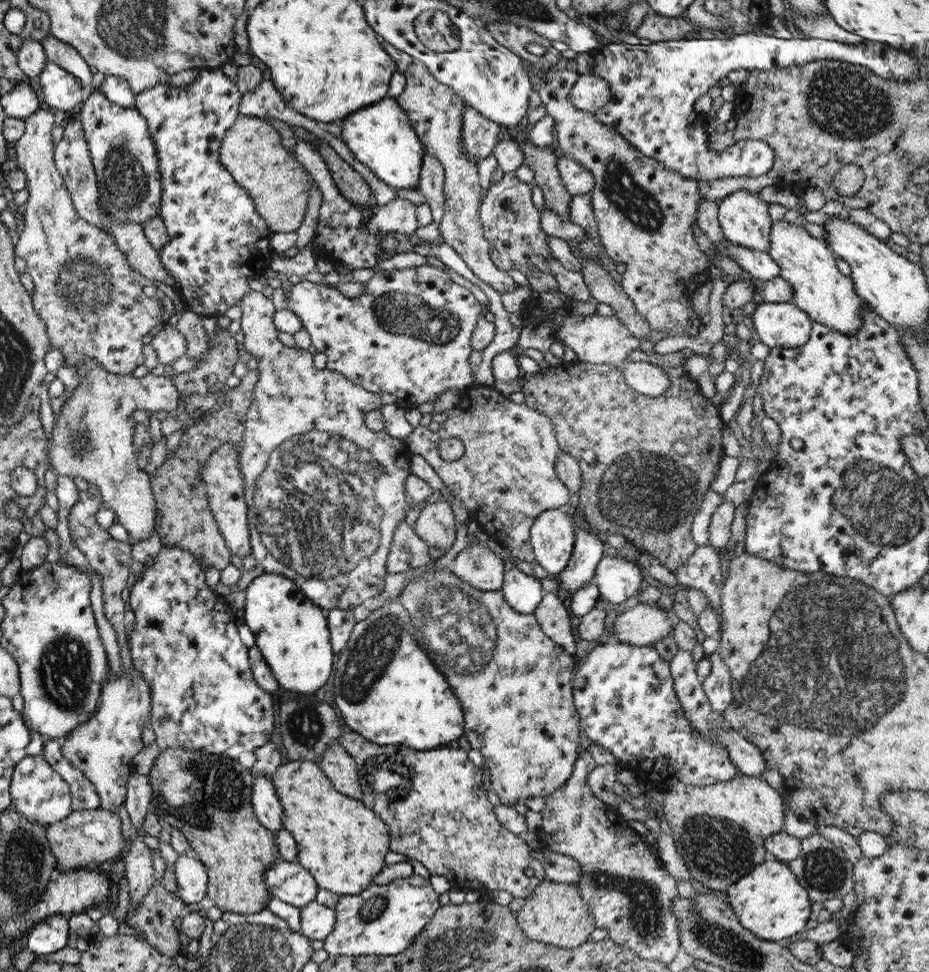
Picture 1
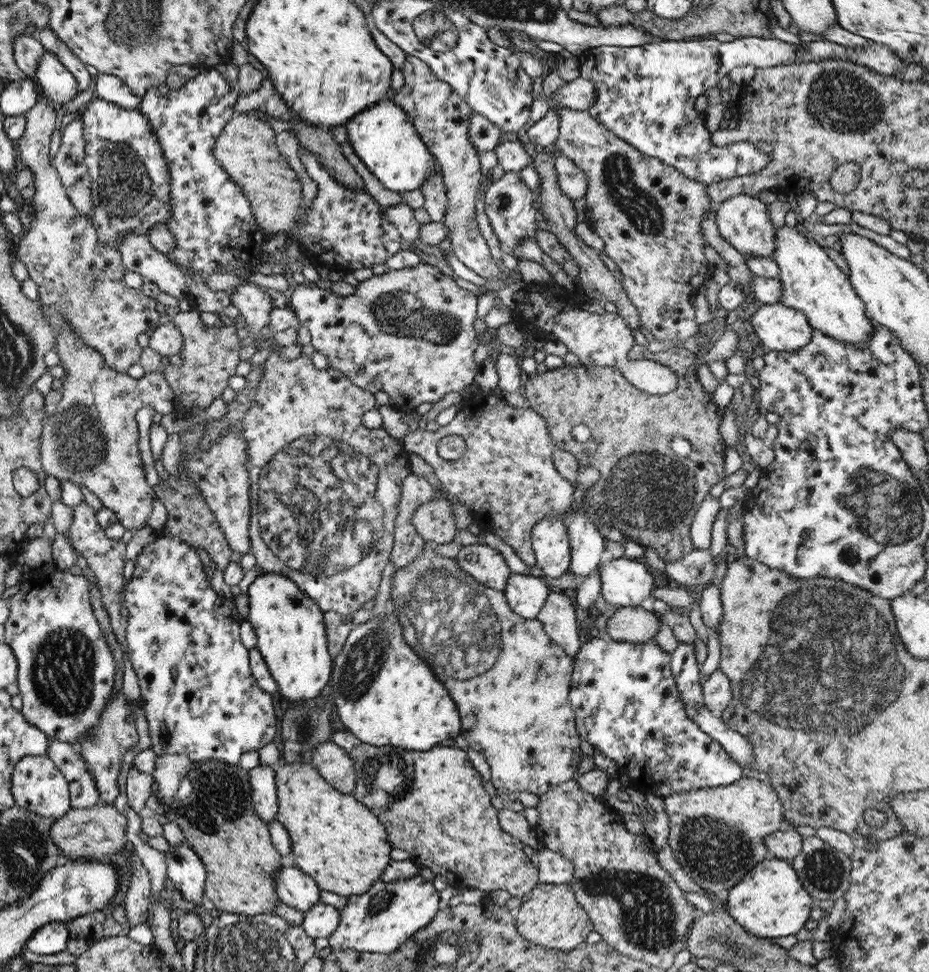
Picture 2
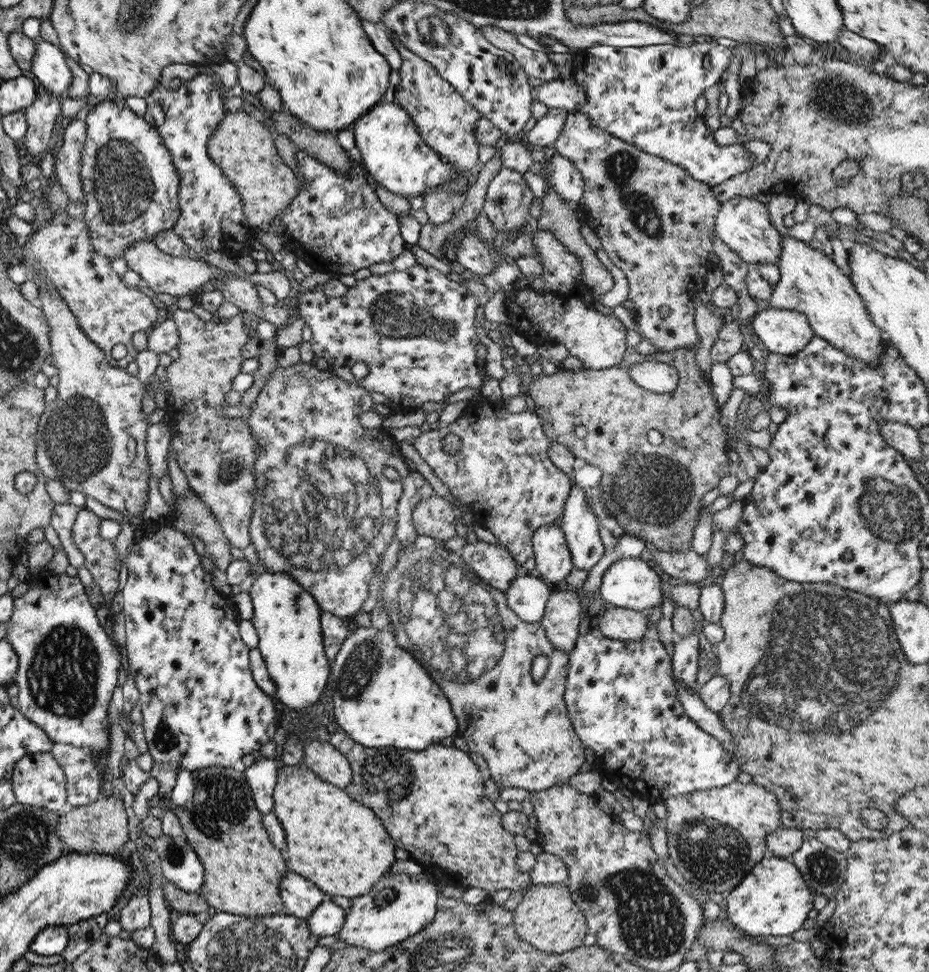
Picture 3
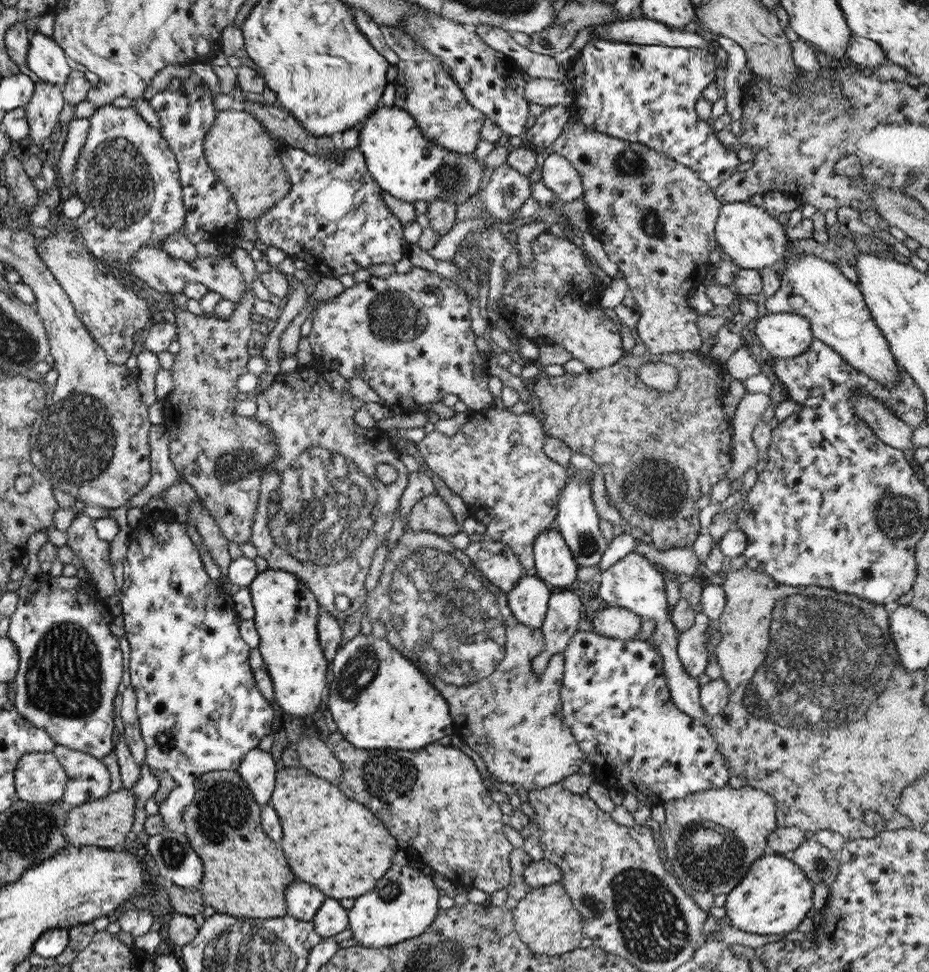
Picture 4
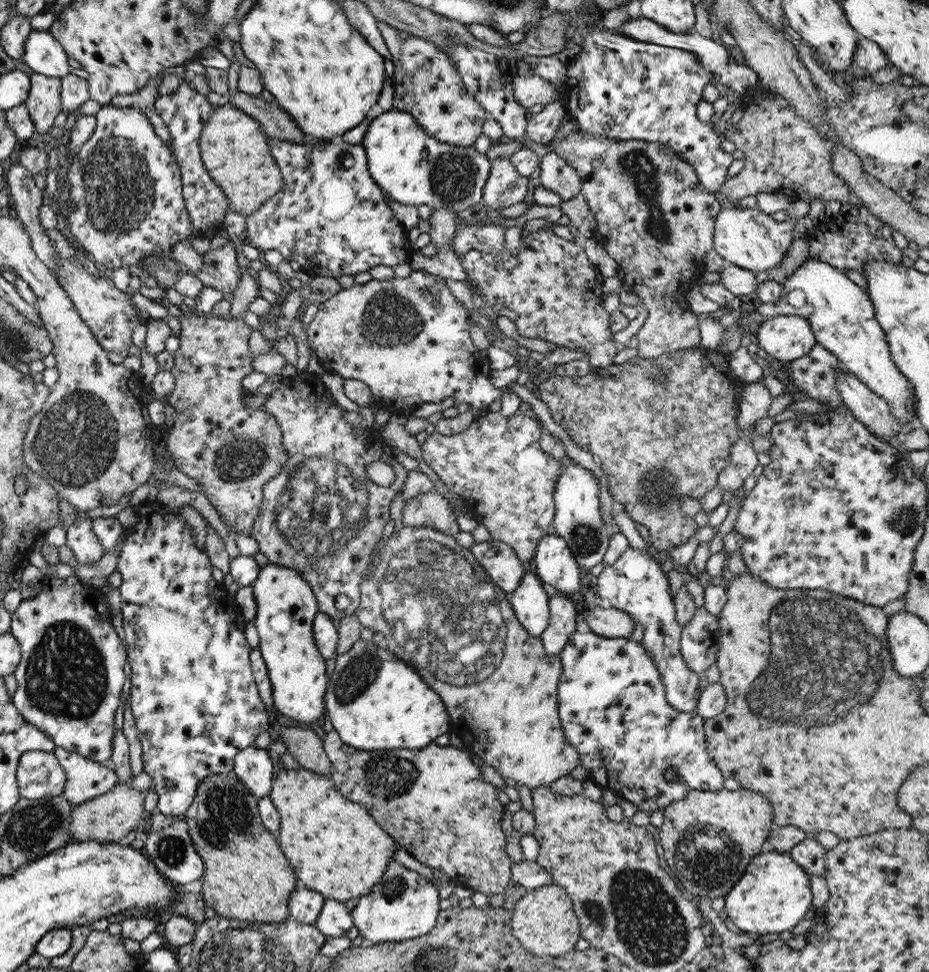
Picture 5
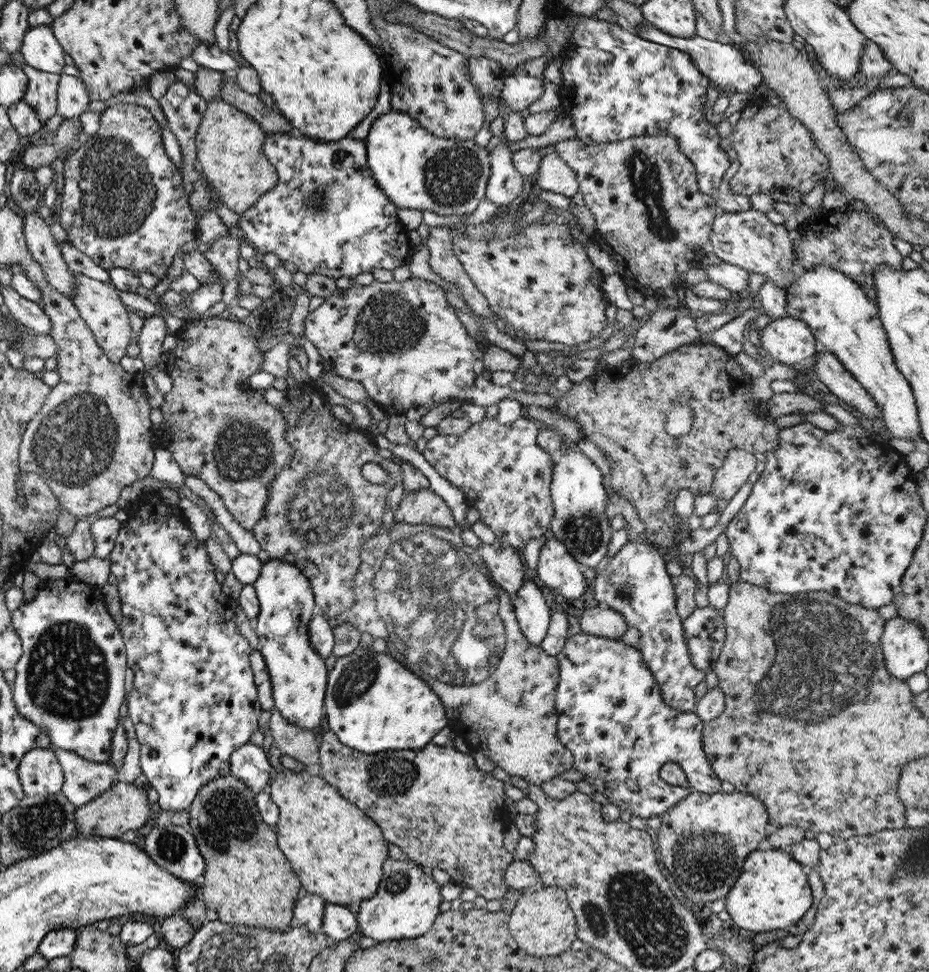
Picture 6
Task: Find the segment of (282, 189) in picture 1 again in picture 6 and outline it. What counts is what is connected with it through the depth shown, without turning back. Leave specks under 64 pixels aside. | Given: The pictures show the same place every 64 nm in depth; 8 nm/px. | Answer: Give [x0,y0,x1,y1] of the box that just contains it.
[195,98,278,215]

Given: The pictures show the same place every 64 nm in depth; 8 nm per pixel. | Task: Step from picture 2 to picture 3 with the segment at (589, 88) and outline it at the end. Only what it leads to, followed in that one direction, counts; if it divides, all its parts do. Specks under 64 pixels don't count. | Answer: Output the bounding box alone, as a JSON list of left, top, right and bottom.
[531,79,585,112]

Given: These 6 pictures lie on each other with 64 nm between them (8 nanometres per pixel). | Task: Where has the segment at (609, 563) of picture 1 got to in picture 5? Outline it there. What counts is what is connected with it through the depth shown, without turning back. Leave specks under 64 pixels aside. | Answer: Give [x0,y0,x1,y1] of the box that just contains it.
[594,547,700,714]

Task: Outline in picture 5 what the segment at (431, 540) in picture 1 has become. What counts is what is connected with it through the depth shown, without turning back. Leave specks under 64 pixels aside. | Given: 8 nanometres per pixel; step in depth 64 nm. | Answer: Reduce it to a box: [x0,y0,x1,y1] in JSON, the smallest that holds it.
[401,490,458,535]

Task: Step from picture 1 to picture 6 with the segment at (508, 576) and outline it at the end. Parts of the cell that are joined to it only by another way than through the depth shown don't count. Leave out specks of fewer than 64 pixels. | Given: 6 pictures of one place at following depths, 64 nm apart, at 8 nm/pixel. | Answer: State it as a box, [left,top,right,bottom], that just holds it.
[511,538,550,646]

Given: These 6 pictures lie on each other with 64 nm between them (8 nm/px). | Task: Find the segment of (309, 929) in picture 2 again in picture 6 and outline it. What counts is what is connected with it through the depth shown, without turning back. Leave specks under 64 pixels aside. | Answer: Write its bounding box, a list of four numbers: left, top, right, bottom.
[321,903,355,941]

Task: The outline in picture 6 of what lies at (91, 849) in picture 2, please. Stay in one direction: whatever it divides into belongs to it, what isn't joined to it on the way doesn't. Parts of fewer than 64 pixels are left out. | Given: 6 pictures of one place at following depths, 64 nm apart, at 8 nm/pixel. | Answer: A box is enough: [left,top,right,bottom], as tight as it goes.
[74,780,151,838]

